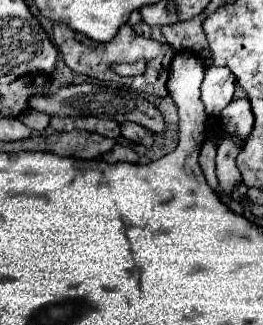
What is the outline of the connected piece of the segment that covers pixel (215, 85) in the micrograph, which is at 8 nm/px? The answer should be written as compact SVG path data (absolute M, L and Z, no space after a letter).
M207 67L205 79L201 83L201 101L207 115L219 115L233 99L235 75L227 67Z

